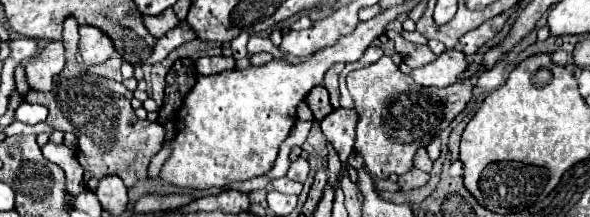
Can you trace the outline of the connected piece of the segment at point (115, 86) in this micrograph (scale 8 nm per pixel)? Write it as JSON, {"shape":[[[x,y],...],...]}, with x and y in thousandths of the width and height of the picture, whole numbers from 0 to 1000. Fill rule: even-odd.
{"shape":[[[129,83],[108,92],[105,203],[112,230],[112,304],[95,350],[88,424],[44,433],[47,479],[71,479],[85,507],[81,562],[88,590],[122,608],[132,636],[129,728],[142,774],[142,857],[159,885],[176,811],[207,820],[214,866],[224,866],[234,829],[247,820],[254,728],[275,682],[278,590],[268,562],[237,562],[220,488],[224,424],[193,369],[169,359],[129,286],[132,249],[132,101]]]}

